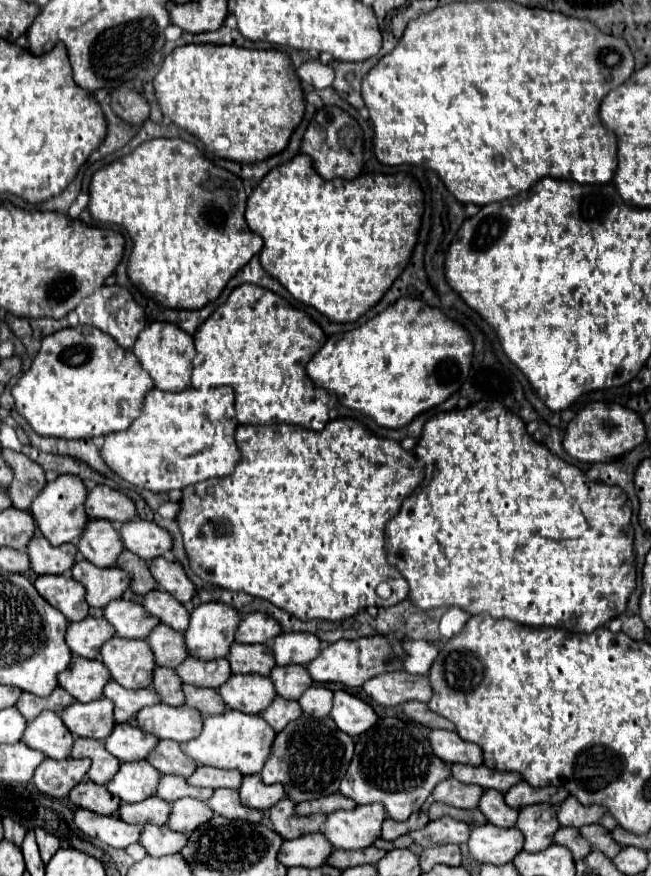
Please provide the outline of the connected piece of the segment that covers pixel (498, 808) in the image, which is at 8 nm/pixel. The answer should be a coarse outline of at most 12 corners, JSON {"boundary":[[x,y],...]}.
{"boundary":[[485,791],[479,811],[491,825],[513,827],[517,809],[509,809],[503,793]]}

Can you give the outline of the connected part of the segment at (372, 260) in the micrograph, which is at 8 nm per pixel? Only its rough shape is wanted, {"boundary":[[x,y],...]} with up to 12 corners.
{"boundary":[[299,153],[247,199],[261,267],[333,323],[409,263],[405,173],[327,181]]}

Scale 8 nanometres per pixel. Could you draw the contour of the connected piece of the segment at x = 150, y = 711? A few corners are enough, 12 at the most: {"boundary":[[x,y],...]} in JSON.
{"boundary":[[185,705],[143,707],[135,725],[157,739],[191,741],[203,717]]}

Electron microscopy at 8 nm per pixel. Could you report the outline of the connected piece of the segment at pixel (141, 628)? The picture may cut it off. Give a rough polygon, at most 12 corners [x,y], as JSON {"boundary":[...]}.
{"boundary":[[115,599],[103,617],[125,639],[145,639],[159,621],[139,603]]}

